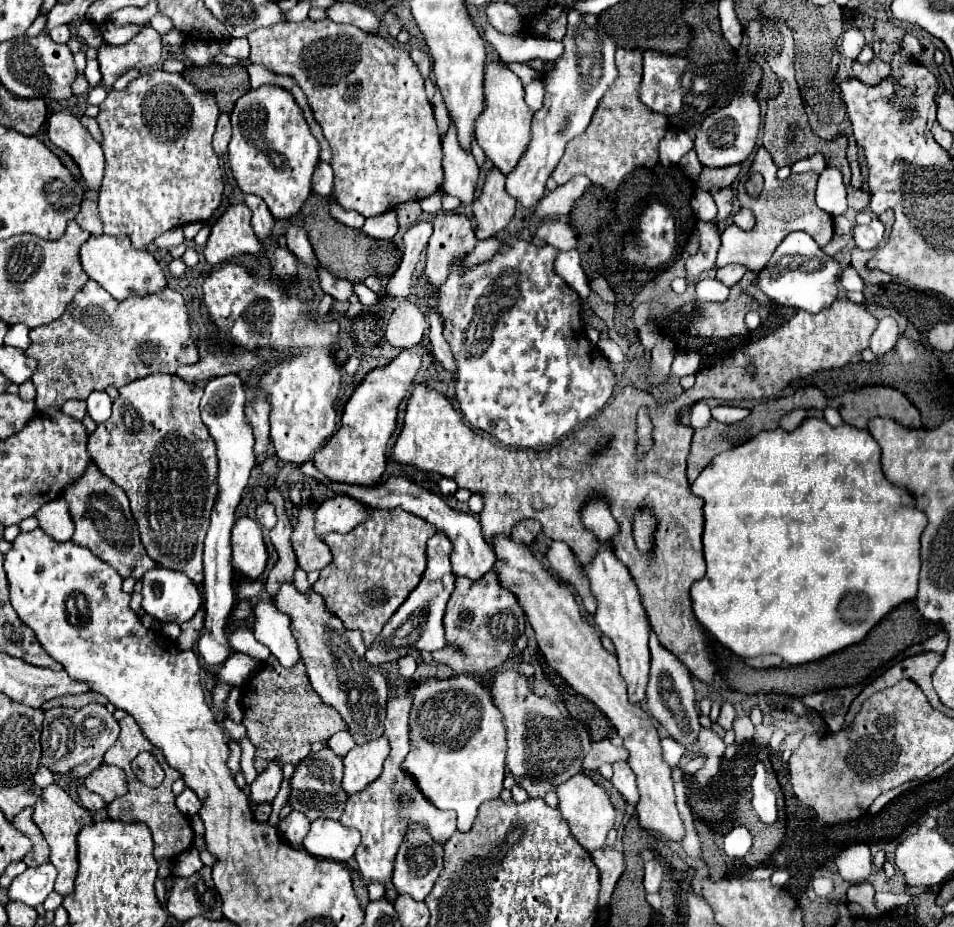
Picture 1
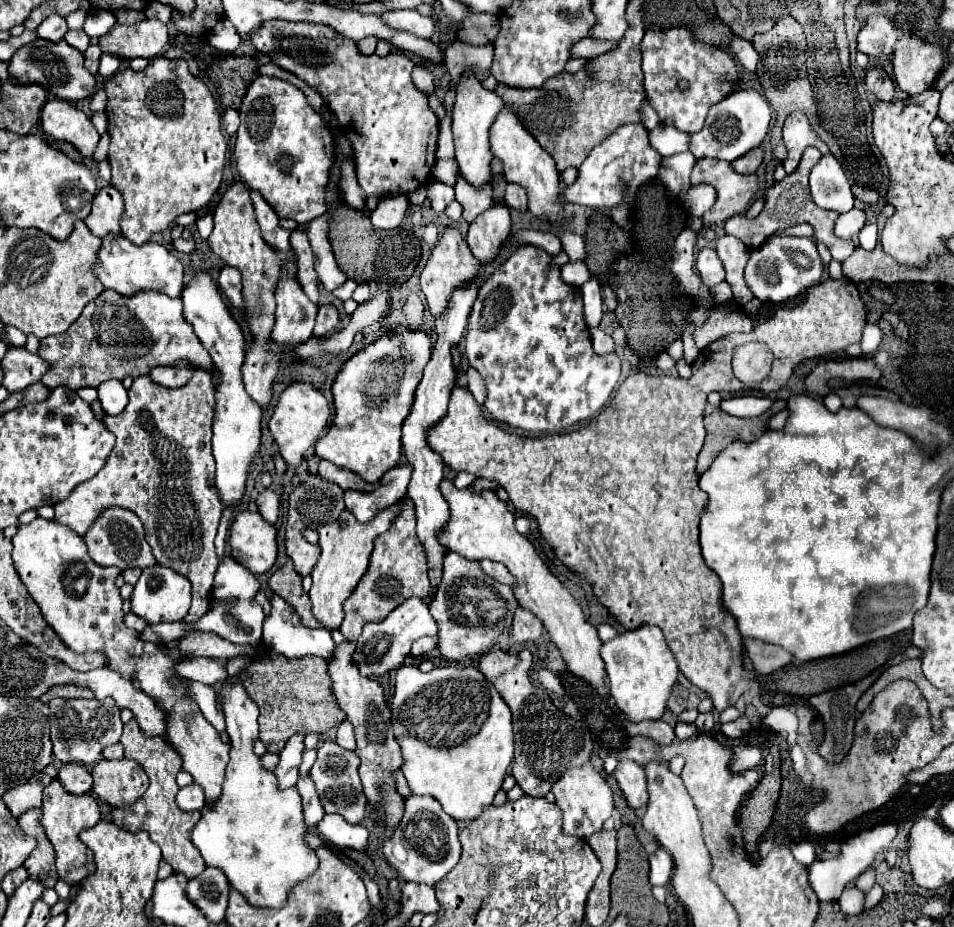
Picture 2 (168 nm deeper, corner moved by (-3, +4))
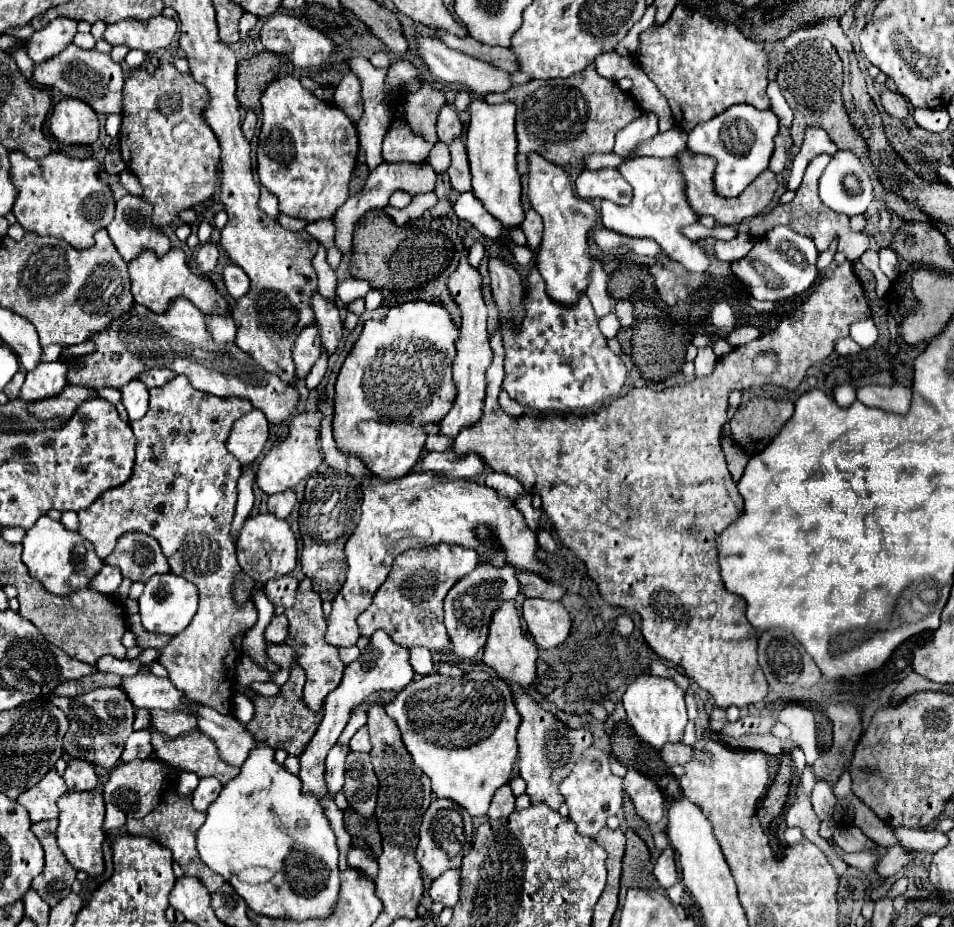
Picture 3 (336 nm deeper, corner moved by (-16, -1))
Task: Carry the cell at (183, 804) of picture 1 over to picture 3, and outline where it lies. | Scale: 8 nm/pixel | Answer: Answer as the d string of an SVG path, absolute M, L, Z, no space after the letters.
M212 777L200 779L198 787L192 793L192 803L194 803L196 811L206 811L216 801L220 789L222 789L222 785L218 779L212 779Z

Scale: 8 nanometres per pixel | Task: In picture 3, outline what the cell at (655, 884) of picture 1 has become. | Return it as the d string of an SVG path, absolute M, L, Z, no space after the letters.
M672 847L662 851L662 855L658 857L658 861L654 865L654 875L664 889L670 889L672 885L678 883L678 871L676 871L676 859L674 859Z

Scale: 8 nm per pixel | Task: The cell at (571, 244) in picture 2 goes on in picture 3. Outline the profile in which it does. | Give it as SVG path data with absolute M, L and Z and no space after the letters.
M592 257L592 267L594 267L590 271L592 279L590 279L586 295L592 301L594 313L598 317L602 317L602 315L608 315L612 311L612 299L610 299L610 295L606 291L606 279L608 279L608 275L604 271L604 263L600 259L596 259L596 257Z

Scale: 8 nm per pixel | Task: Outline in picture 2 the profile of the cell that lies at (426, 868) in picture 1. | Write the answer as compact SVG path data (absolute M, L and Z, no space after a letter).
M409 796L405 800L405 816L395 832L383 842L383 854L391 866L397 868L399 876L407 882L425 882L433 886L439 882L459 860L461 844L457 838L457 824L435 798Z

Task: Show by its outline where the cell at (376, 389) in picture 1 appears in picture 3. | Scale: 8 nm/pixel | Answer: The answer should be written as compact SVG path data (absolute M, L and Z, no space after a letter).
M408 301L388 311L384 321L366 321L364 331L350 355L346 357L334 397L334 439L340 451L360 459L366 469L384 481L392 481L408 475L424 449L424 431L420 427L432 419L442 419L452 407L452 359L458 329L444 307L426 301Z

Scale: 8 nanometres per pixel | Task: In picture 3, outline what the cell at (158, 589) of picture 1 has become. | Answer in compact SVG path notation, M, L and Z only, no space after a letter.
M164 573L154 575L148 579L144 593L138 599L140 603L140 617L142 625L152 633L166 633L166 635L178 635L182 629L186 629L192 621L192 617L198 611L198 589L194 583L188 583L186 579L180 579L180 575Z

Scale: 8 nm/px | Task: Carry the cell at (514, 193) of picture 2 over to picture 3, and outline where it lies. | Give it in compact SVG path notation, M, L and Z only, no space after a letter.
M528 209L524 213L524 221L522 221L520 229L526 233L528 247L536 249L540 245L540 241L542 241L542 217L534 209Z

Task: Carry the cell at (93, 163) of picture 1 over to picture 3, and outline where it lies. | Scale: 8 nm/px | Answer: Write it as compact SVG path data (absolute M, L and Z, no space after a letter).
M62 99L50 115L52 135L66 145L92 145L98 141L100 123L92 107L78 99Z

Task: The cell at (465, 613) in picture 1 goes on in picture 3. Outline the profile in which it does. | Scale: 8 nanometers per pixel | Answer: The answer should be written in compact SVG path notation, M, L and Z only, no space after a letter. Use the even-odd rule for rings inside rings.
M482 563L472 573L462 577L444 599L444 625L450 633L454 653L462 659L474 659L488 641L488 625L500 601L516 601L516 599L518 599L518 581L514 579L512 567L492 567ZM462 599L464 599L464 621L462 621Z

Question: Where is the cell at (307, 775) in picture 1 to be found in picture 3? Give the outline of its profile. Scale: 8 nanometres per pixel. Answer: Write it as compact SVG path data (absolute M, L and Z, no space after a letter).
M350 751L346 757L344 771L346 771L346 783L342 789L348 799L350 809L364 819L372 817L374 807L376 807L378 779L374 775L368 753Z

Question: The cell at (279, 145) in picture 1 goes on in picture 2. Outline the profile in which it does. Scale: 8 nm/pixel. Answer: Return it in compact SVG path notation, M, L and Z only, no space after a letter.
M259 76L249 86L239 114L241 126L235 140L235 160L243 182L251 190L257 190L271 204L279 218L291 218L299 224L307 224L313 218L325 214L325 186L329 182L329 170L335 162L335 142L327 122L309 106L305 94L279 78Z

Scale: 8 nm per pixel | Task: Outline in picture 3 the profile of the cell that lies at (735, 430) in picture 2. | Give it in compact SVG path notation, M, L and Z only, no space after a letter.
M730 435L722 437L722 451L726 455L726 463L728 463L728 471L730 471L732 479L738 481L742 477L746 463L750 461L750 455Z

